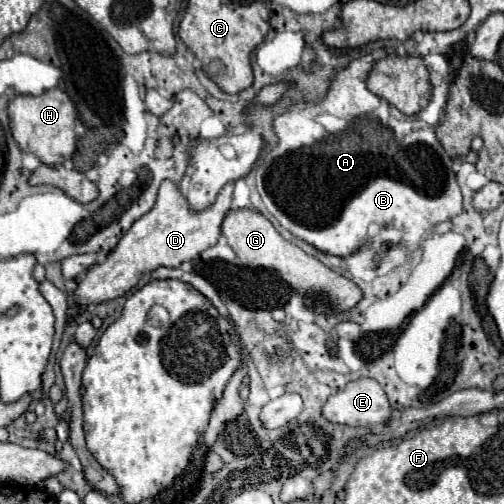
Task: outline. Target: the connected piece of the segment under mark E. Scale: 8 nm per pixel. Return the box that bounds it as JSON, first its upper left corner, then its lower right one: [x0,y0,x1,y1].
[322,377,392,427]

